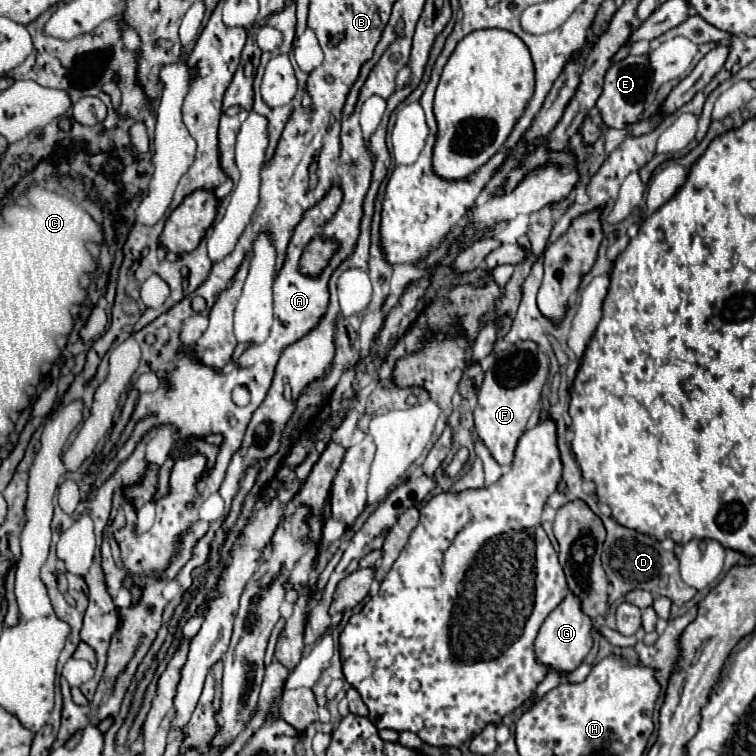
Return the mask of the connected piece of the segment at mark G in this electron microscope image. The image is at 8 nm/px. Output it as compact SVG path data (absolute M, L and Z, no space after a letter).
M569 593L563 599L563 603L543 623L543 627L537 635L537 641L535 641L535 657L539 663L549 667L551 671L557 671L563 677L567 677L571 671L575 671L583 663L583 659L591 651L591 645L593 645L591 619L587 619L587 615L583 615L583 611L579 611L579 599L575 599L575 595Z

